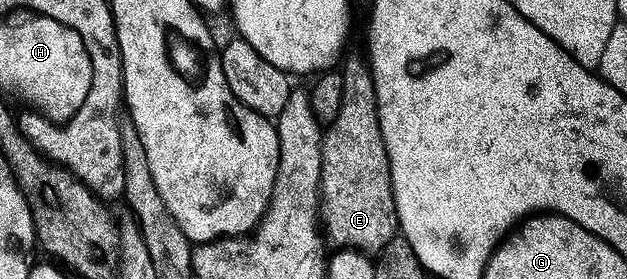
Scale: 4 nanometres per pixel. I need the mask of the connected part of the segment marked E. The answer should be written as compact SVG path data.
M350 54L343 59L339 71L342 76L342 104L338 107L338 116L327 123L322 140L318 217L323 233L331 245L333 242L333 247L363 250L372 256L375 250L376 253L383 251L397 237L398 223L386 144L376 115L372 69L361 55L359 58Z

